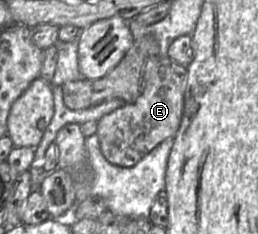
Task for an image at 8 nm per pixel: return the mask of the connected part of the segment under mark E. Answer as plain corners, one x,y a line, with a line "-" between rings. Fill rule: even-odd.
158,55
148,61
141,95
98,121
100,148
108,162
120,167
133,167
165,139
175,137
184,112
187,78
187,68
170,57
159,58

